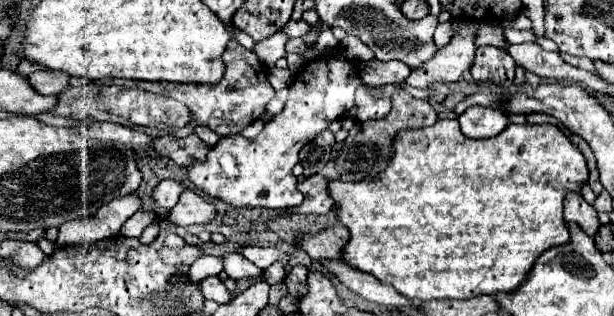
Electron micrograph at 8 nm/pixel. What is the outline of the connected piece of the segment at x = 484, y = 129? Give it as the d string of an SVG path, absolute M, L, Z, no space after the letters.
M486 106L466 108L466 112L458 116L458 122L466 138L492 138L508 126L508 118L500 110Z

